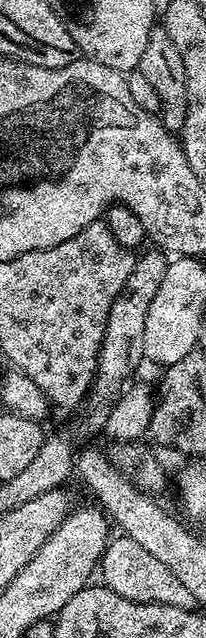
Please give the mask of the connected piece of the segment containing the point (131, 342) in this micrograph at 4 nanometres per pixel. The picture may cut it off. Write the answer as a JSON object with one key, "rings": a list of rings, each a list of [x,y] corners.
{"rings":[[[155,247],[148,248],[148,250],[143,258],[140,256],[136,260],[135,269],[129,275],[125,287],[119,292],[109,311],[109,319],[105,325],[105,335],[99,352],[99,366],[95,369],[95,381],[91,384],[91,391],[87,394],[86,402],[81,409],[83,425],[91,433],[102,434],[106,430],[107,420],[115,407],[115,402],[119,400],[119,394],[128,384],[127,376],[145,361],[143,355],[145,351],[145,319],[149,319],[149,303],[153,303],[153,295],[157,295],[157,291],[161,287],[161,279],[165,279],[165,271],[169,264],[168,254]]]}

